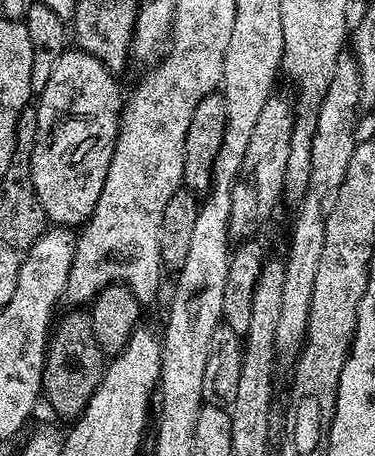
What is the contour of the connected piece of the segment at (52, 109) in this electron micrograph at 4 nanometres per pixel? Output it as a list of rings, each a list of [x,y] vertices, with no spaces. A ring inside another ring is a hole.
[[[68,47],[58,59],[58,63],[54,63],[54,71],[50,71],[50,80],[38,94],[40,105],[35,106],[36,131],[31,138],[33,141],[28,170],[34,183],[34,191],[44,208],[44,214],[53,226],[83,226],[92,216],[98,203],[98,195],[102,195],[110,159],[114,155],[116,136],[120,134],[122,97],[120,101],[120,89],[116,86],[116,81],[113,73],[98,59],[94,59],[94,55],[79,47]]]

